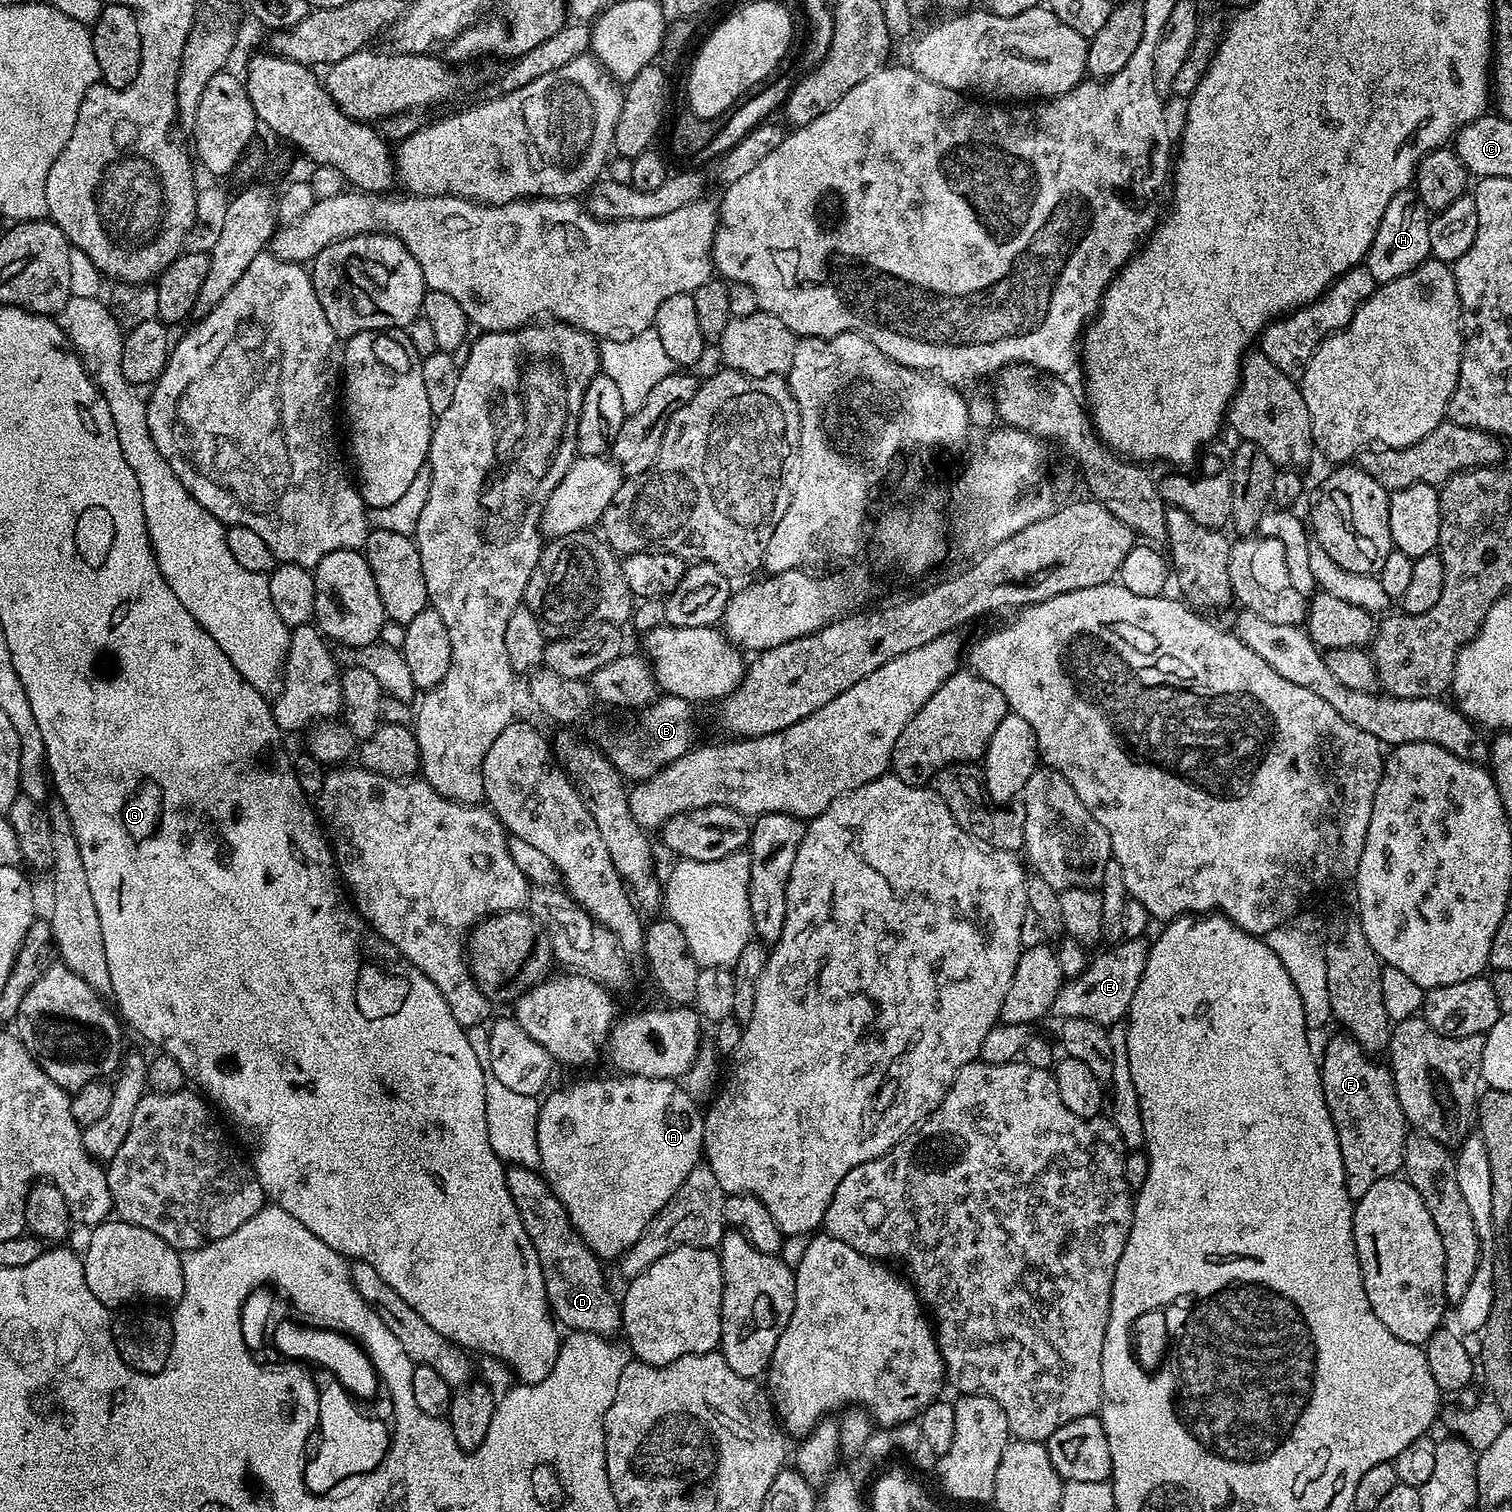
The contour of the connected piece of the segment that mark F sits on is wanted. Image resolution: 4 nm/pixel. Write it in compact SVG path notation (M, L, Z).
M1339 1034L1324 1048L1324 1056L1319 1061L1322 1090L1326 1094L1326 1106L1338 1134L1338 1146L1342 1150L1342 1166L1346 1174L1348 1195L1358 1198L1374 1186L1374 1182L1388 1176L1396 1176L1404 1167L1404 1143L1410 1135L1410 1125L1402 1114L1396 1087L1392 1081L1392 1070L1387 1063L1379 1064L1379 1059L1365 1052L1357 1040L1347 1034Z

